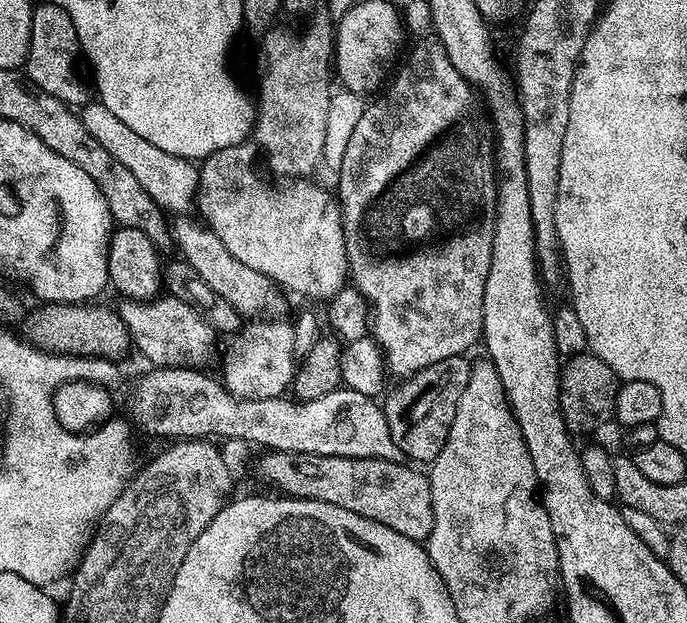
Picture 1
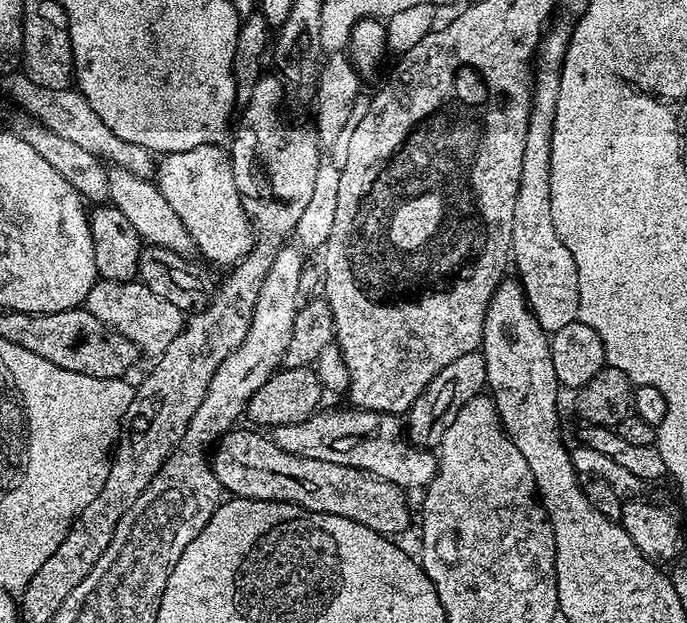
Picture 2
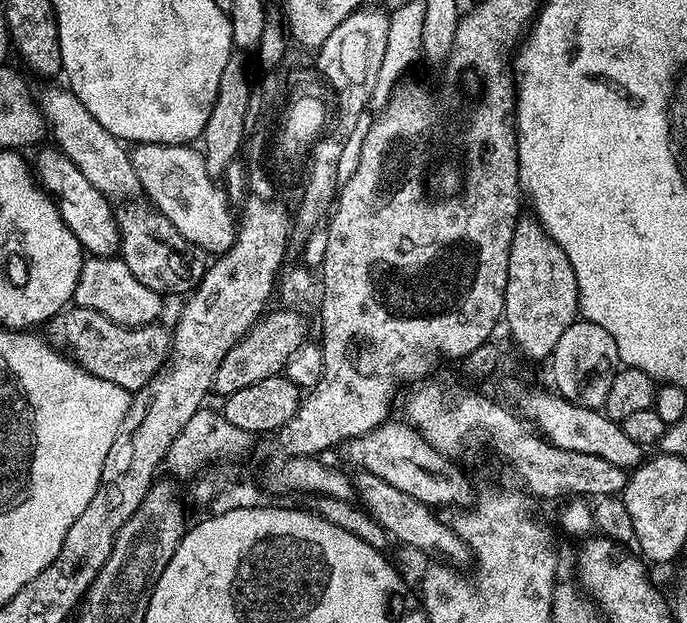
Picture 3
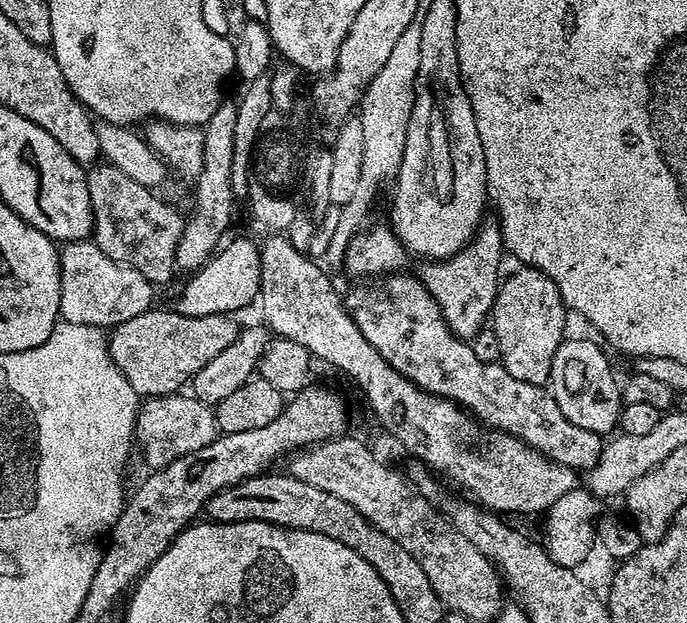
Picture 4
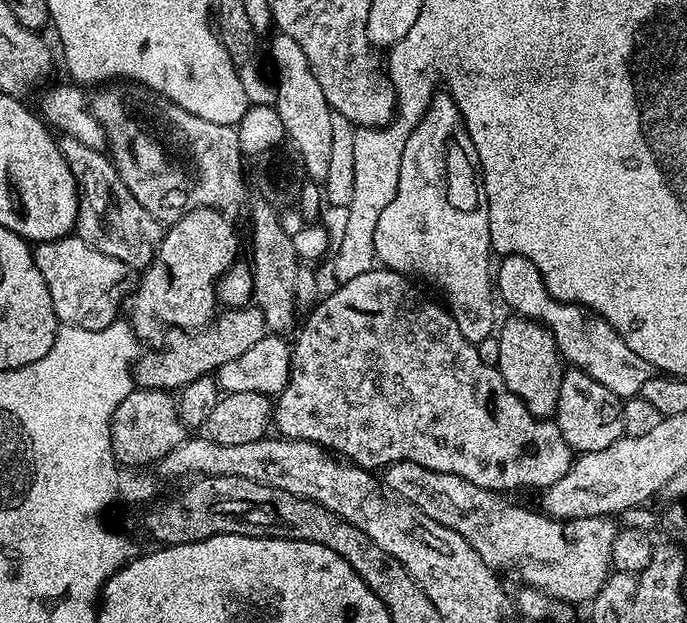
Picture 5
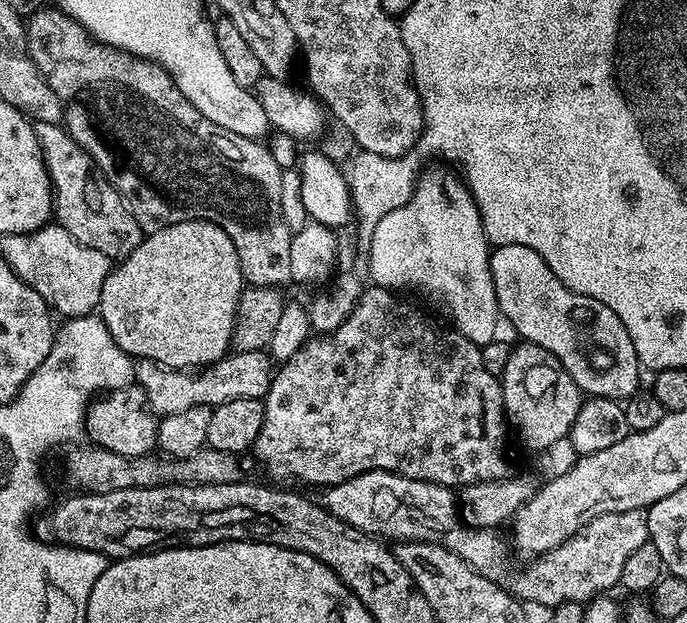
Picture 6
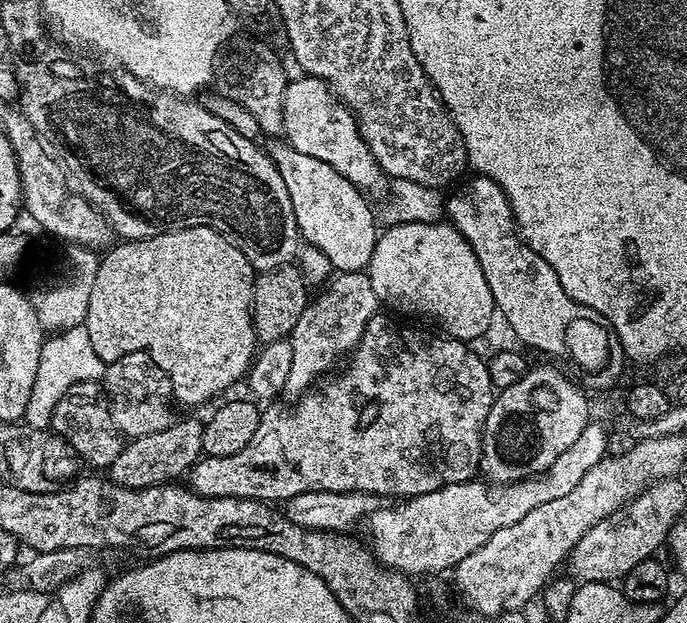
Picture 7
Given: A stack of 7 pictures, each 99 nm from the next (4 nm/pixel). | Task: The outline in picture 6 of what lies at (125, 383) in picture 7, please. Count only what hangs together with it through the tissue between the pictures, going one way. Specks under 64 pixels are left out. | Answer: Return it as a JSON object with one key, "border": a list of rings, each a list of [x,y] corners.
{"border":[[[267,351],[238,352],[223,356],[216,364],[203,370],[188,371],[167,368],[153,360],[137,359],[134,364],[134,380],[146,394],[148,407],[157,417],[177,415],[190,407],[207,404],[215,406],[222,402],[234,402],[234,398],[263,400],[272,385],[274,364]]]}

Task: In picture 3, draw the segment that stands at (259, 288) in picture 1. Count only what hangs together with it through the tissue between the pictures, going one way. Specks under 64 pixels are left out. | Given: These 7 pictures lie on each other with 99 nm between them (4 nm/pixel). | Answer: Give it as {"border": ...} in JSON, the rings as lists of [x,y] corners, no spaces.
{"border":[[[64,86],[48,88],[38,96],[38,107],[44,115],[47,131],[56,139],[53,140],[55,147],[59,148],[66,158],[70,158],[70,162],[74,162],[74,166],[78,166],[82,174],[86,174],[86,179],[90,186],[94,186],[94,190],[109,198],[132,198],[135,197],[132,196],[135,192],[141,191],[129,149],[117,140],[114,134],[110,134],[106,126],[98,123],[94,114],[90,114],[90,110],[82,106],[82,102],[72,91]]]}

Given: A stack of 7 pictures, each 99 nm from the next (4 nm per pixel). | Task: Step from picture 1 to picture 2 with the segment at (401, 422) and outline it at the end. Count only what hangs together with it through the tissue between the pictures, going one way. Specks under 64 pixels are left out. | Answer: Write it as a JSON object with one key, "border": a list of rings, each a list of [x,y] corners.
{"border":[[[479,351],[470,354],[462,354],[462,358],[454,358],[450,366],[438,370],[438,374],[428,385],[414,398],[414,402],[408,407],[406,413],[406,436],[417,448],[435,449],[450,422],[458,414],[458,410],[464,405],[464,401],[472,396],[483,393],[486,388],[486,362]]]}

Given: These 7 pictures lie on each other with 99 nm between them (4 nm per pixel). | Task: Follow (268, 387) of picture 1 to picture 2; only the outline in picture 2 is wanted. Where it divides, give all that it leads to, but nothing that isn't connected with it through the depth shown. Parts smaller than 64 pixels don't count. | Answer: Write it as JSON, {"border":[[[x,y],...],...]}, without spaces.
{"border":[[[328,158],[321,159],[313,195],[294,231],[296,243],[288,244],[273,253],[271,266],[268,267],[266,278],[259,288],[258,298],[252,308],[251,322],[245,338],[234,351],[227,354],[211,376],[206,397],[195,410],[194,417],[187,424],[186,433],[177,441],[175,448],[184,448],[188,440],[196,440],[196,448],[206,454],[208,444],[213,443],[225,430],[231,429],[238,422],[238,416],[247,411],[250,398],[283,363],[292,336],[295,315],[300,307],[300,274],[306,266],[304,248],[321,249],[329,238],[330,229],[334,224],[335,207],[338,206],[339,177],[339,165],[331,164]]]}

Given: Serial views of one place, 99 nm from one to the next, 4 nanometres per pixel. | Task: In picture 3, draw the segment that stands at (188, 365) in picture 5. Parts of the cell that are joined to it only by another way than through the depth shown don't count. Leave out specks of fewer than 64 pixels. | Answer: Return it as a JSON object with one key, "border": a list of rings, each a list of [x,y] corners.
{"border":[[[69,306],[48,321],[46,339],[53,348],[67,354],[90,374],[106,382],[114,382],[114,386],[122,386],[129,394],[135,394],[168,362],[172,338],[169,329],[164,329],[162,324],[157,322],[127,328],[98,314],[98,310]]]}

